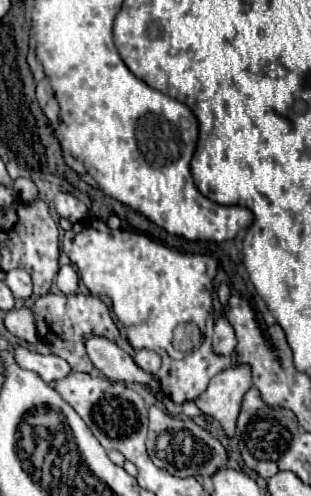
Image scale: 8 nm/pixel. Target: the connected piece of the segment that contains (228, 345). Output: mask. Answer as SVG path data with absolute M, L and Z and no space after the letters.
M225 312L217 318L215 322L215 334L213 334L213 350L217 354L233 354L235 352L235 330L231 326L231 322L227 322Z

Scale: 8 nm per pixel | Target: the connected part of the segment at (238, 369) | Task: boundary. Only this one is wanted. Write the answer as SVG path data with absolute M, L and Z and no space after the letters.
M235 364L211 378L207 390L195 400L203 414L219 420L229 436L235 434L235 422L245 392L251 388L251 366Z

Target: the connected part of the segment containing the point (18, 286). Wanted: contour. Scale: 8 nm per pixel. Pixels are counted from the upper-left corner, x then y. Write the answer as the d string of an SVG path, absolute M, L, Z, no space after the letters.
M17 268L17 270L7 272L5 284L11 288L11 292L13 292L15 298L29 298L33 294L31 276L23 268Z

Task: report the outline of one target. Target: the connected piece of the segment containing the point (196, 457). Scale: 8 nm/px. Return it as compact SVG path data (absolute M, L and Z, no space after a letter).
M151 406L149 408L149 438L147 438L147 452L153 460L153 464L169 474L175 474L179 478L199 478L205 480L213 476L217 470L227 468L229 452L227 448L205 428L197 426L191 418L177 418L167 414L165 410Z

